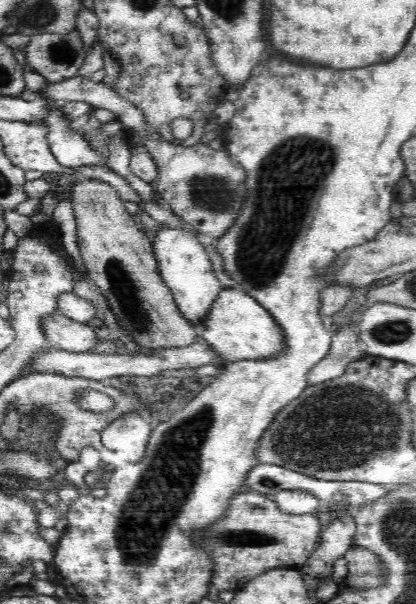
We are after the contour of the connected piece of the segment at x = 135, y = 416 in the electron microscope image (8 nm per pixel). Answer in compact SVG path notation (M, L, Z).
M128 412L102 430L100 444L118 452L128 462L140 462L144 458L153 428L151 421L142 414Z

